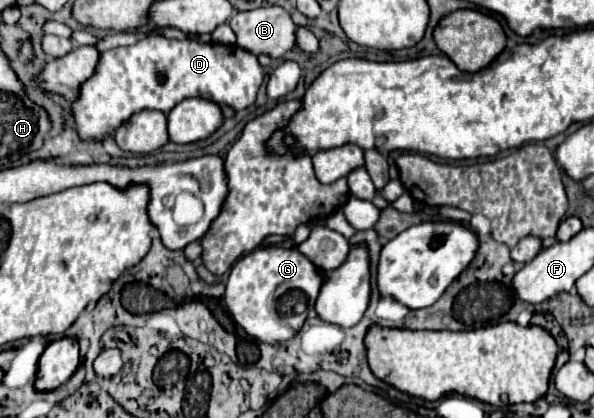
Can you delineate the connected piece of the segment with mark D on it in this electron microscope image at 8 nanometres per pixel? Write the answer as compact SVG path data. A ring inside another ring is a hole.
M149 35L135 45L101 53L97 73L81 85L79 99L73 103L75 127L83 139L103 139L133 113L143 109L169 113L173 105L187 97L203 97L241 111L255 101L263 79L257 57L237 45Z

